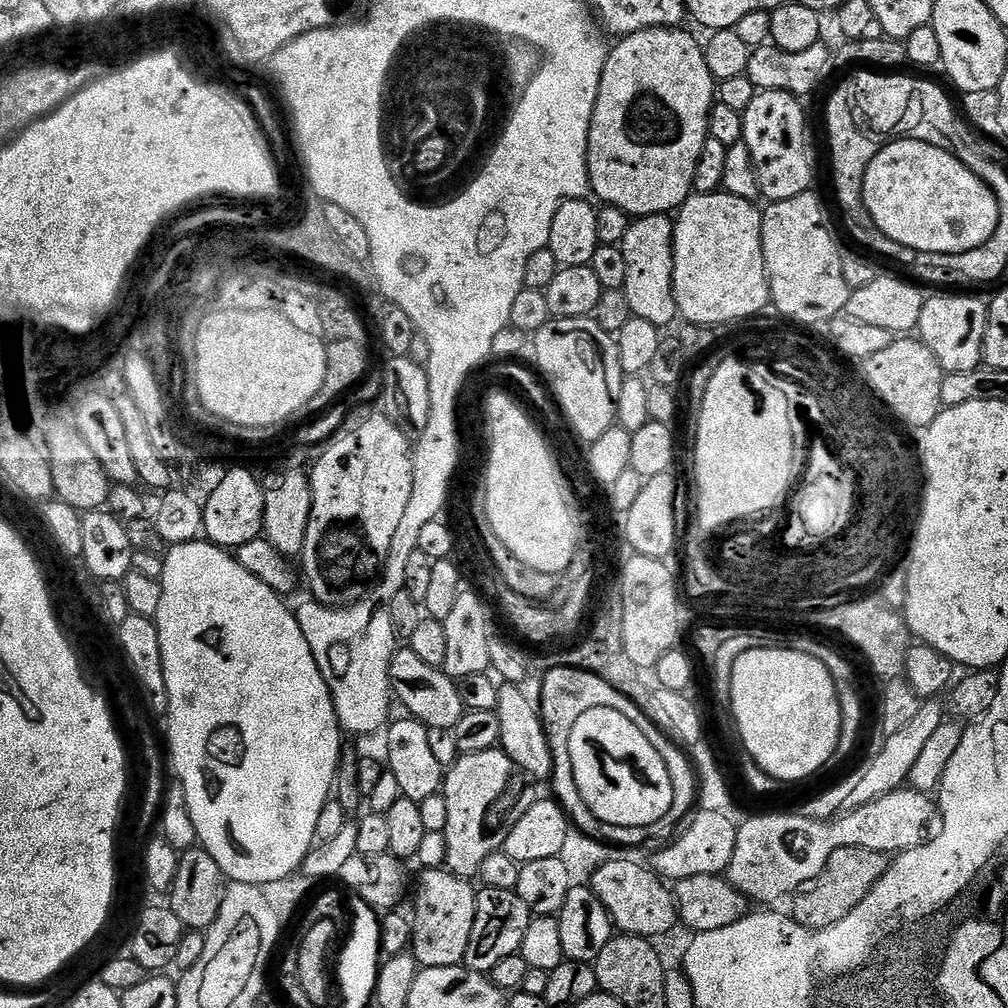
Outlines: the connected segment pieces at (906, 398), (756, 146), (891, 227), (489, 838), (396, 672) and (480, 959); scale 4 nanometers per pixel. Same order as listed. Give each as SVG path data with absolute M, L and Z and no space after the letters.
M919 338L892 339L886 350L863 360L862 368L862 380L868 391L902 423L923 430L932 425L934 418L938 418L942 410L942 382L946 373L938 358L930 354L930 346L923 344Z
M782 90L757 91L754 102L746 106L744 139L750 146L750 158L754 162L754 174L758 174L758 186L765 201L795 198L809 191L816 180L816 148L808 133L808 120L797 97Z
M896 138L888 143L885 143L881 147L876 157L869 162L868 168L864 171L864 191L862 193L864 197L864 208L870 214L870 218L874 218L874 226L878 226L881 234L893 240L894 243L900 244L904 248L909 248L914 254L917 252L929 252L930 254L966 254L966 250L978 250L978 246L986 243L990 238L990 234L994 234L994 230L998 226L1001 203L996 200L992 189L972 172L967 163L963 159L959 160L955 156L955 151L928 145L924 141L911 138Z
M499 746L481 752L463 753L447 769L442 795L446 798L446 830L443 834L446 838L446 867L449 872L465 878L475 877L482 862L501 847L501 833L488 832L488 815L503 798L512 780L512 772L512 759Z
M401 647L390 662L390 682L395 699L404 703L409 717L420 720L428 729L442 727L454 730L465 714L460 685L451 676L445 674L443 668L435 668L422 662L418 654L410 647Z
M481 887L476 894L474 930L470 930L470 946L466 946L463 967L471 972L490 974L494 966L498 966L498 962L517 955L532 917L532 912L526 906L526 902L522 902L522 898L518 898L515 891Z

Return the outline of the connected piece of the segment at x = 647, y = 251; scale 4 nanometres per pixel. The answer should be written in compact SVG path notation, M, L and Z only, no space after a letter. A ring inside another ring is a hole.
M665 214L662 216L642 216L633 219L629 223L628 229L626 230L626 238L622 243L619 244L622 254L626 254L626 282L622 291L626 294L626 302L630 302L630 310L633 316L638 318L646 318L646 322L650 322L656 328L661 330L667 329L667 324L675 325L678 320L678 313L676 311L676 299L674 298L674 220L671 215Z

